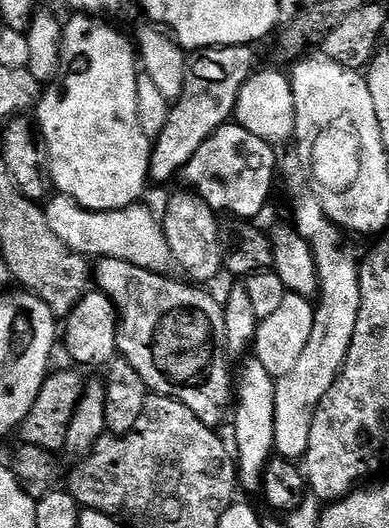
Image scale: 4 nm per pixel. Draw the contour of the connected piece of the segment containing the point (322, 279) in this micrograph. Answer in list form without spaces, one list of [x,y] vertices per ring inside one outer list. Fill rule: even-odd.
[[[290,153],[290,156],[283,158],[280,163],[280,175],[286,178],[286,191],[290,194],[290,199],[294,202],[294,220],[292,220],[293,226],[299,233],[302,234],[302,238],[308,241],[308,245],[314,251],[314,260],[318,266],[318,293],[316,296],[316,306],[314,308],[314,320],[312,321],[312,333],[309,334],[308,343],[304,348],[304,353],[300,354],[297,358],[297,364],[289,370],[288,375],[277,380],[274,396],[276,397],[276,425],[274,426],[274,449],[275,452],[280,456],[283,455],[283,460],[286,461],[298,461],[305,456],[306,450],[308,449],[308,433],[312,433],[312,417],[316,413],[316,409],[320,405],[320,401],[324,397],[324,393],[328,393],[328,389],[332,389],[334,382],[338,380],[338,374],[342,371],[342,366],[344,361],[348,357],[348,349],[352,345],[352,333],[356,333],[356,317],[360,317],[360,281],[358,280],[358,272],[360,270],[360,265],[358,261],[349,259],[344,252],[338,248],[338,235],[340,235],[339,228],[335,227],[333,221],[331,221],[328,216],[324,213],[324,209],[320,205],[320,201],[315,197],[314,192],[310,190],[308,186],[308,180],[306,177],[305,170],[302,163],[298,160],[297,154]]]

